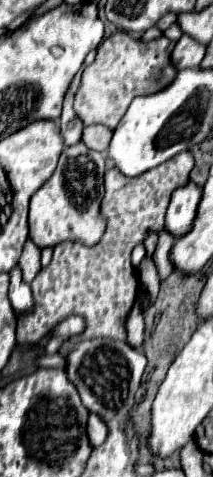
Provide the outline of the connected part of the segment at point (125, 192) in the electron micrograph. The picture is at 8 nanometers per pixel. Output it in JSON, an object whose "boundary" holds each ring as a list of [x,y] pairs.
{"boundary":[[[182,151],[136,179],[124,179],[114,167],[108,169],[104,179],[106,195],[102,203],[102,215],[108,219],[106,233],[96,247],[80,247],[80,243],[60,243],[60,247],[54,247],[52,263],[32,281],[36,311],[18,323],[20,345],[36,345],[58,321],[68,315],[84,315],[86,331],[78,337],[70,337],[60,353],[68,351],[72,343],[78,343],[78,339],[124,339],[124,323],[136,299],[138,287],[136,271],[130,263],[130,253],[138,243],[144,243],[150,233],[162,231],[172,191],[188,183],[192,167],[194,159],[190,151]]]}

